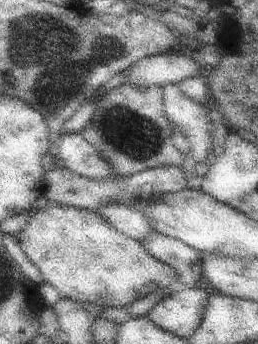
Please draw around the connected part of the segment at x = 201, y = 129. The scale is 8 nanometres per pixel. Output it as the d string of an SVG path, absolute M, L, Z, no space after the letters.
M169 83L163 87L167 116L171 126L182 128L190 144L190 152L196 162L205 162L207 154L213 152L213 139L206 107L195 102L179 83Z

